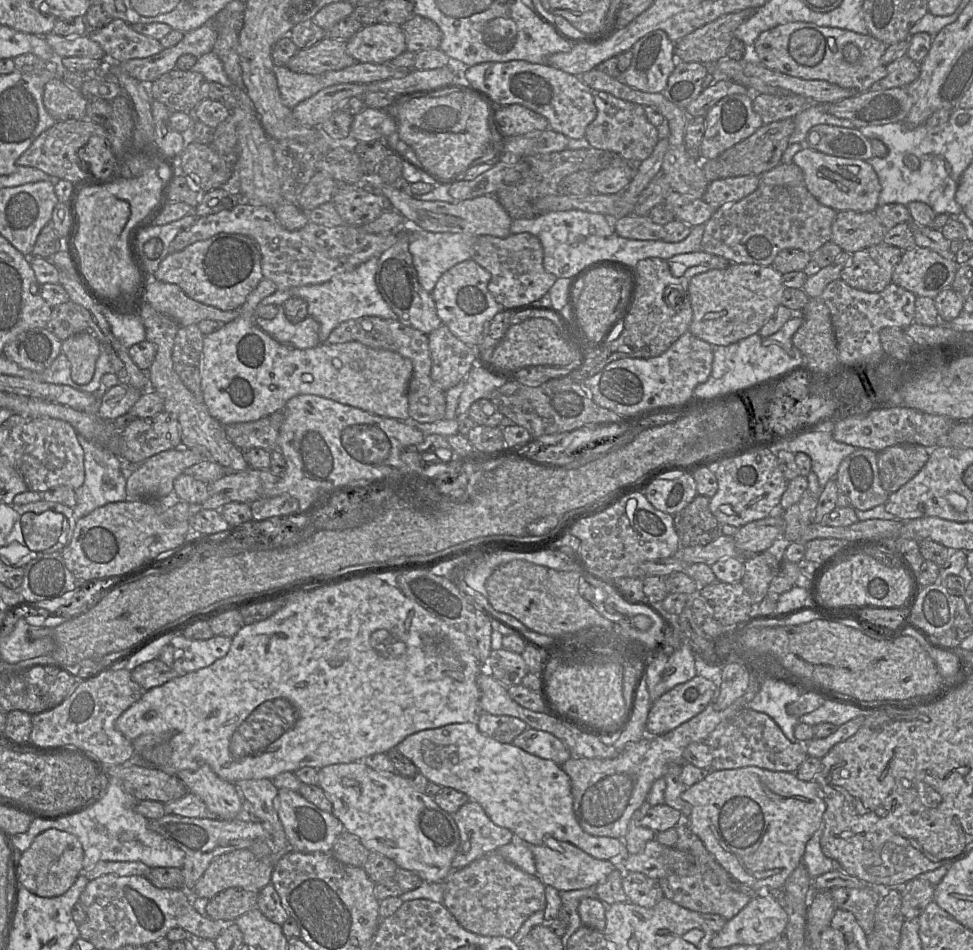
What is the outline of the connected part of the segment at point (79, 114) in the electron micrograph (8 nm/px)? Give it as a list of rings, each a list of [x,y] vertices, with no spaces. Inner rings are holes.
[[[60,77],[45,85],[43,104],[56,122],[86,119],[87,99]]]

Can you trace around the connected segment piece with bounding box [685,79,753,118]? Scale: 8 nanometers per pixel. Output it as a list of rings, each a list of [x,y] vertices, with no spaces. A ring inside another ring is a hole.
[[[722,79],[703,89],[699,96],[685,108],[685,111],[690,118],[704,117],[718,101],[733,94],[753,95],[746,87],[731,80]]]

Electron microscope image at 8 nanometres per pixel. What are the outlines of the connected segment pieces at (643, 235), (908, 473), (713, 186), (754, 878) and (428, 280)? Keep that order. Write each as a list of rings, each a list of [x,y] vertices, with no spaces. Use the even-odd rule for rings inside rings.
[[[631,214],[613,221],[613,228],[617,235],[632,240],[662,240],[664,238],[663,225],[656,224],[647,216]]]
[[[897,444],[877,454],[881,485],[891,494],[918,474],[929,459],[930,449],[919,444]]]
[[[745,175],[710,182],[702,197],[715,210],[737,202],[753,193],[760,185],[760,176]]]
[[[746,766],[734,769],[710,770],[706,777],[696,784],[687,787],[681,795],[688,802],[692,811],[687,823],[694,834],[696,834],[705,845],[706,849],[715,857],[717,862],[730,874],[730,876],[759,893],[771,893],[783,889],[786,880],[795,868],[803,863],[805,847],[812,835],[823,825],[823,814],[826,803],[821,795],[821,787],[816,780],[803,781],[795,772],[772,771],[756,766]]]
[[[413,229],[409,251],[423,289],[432,293],[441,275],[454,265],[469,260],[479,236]]]

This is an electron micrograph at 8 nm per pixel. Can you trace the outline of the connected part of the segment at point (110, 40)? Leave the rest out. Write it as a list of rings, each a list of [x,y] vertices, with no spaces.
[[[121,19],[89,31],[88,37],[101,46],[108,59],[116,62],[151,57],[164,49],[159,40],[136,32]]]

